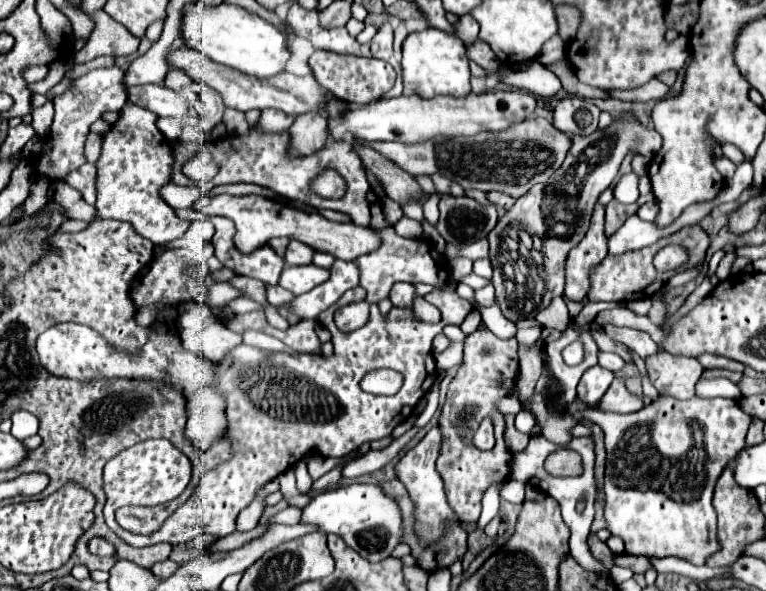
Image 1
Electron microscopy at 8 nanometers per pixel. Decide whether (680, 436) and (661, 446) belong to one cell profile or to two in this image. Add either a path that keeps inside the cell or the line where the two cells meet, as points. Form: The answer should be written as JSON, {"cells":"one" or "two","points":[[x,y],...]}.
{"cells":"one","points":[[670,442]]}

